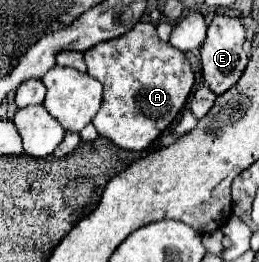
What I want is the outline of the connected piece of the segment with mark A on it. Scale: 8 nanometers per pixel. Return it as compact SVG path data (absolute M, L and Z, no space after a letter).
M140 22L124 36L86 50L84 60L88 74L104 84L104 100L92 124L100 136L124 150L144 150L170 128L194 86L186 54L170 42L162 42L150 22Z

